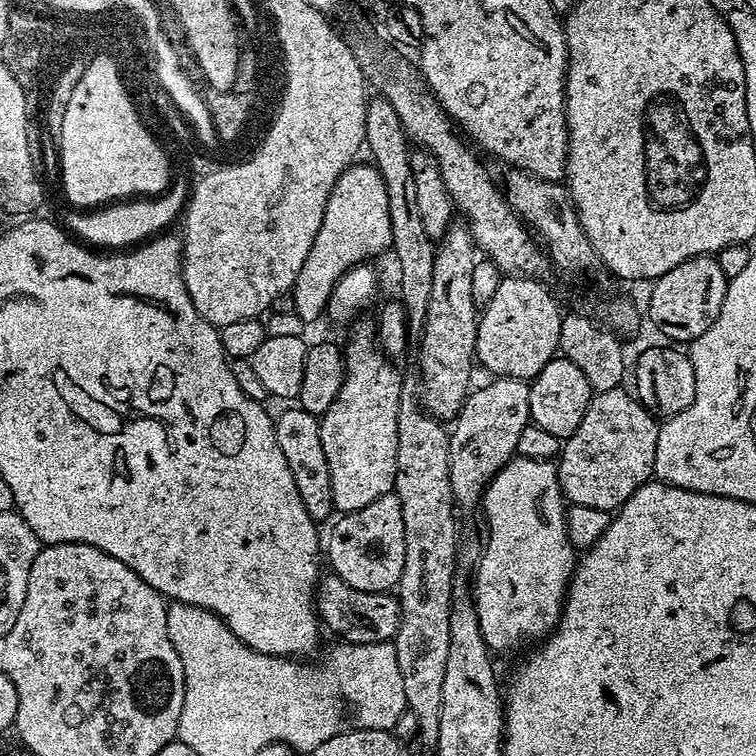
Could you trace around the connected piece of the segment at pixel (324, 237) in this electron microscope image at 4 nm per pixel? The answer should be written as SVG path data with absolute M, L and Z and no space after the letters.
M353 163L338 178L326 202L326 214L322 214L318 256L320 252L320 276L327 282L345 276L351 268L367 265L392 246L386 182L382 182L382 174L375 164L360 163Z

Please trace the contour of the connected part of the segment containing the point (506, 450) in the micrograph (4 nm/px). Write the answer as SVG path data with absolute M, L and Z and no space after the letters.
M498 376L489 379L489 381L489 384L482 385L480 389L477 387L475 390L469 391L467 400L464 401L464 405L460 408L460 415L455 417L450 428L448 438L450 486L452 487L453 501L461 509L463 509L462 507L472 508L475 504L477 507L483 501L488 483L502 471L509 460L516 456L518 437L521 436L522 430L526 430L526 426L532 418L530 414L529 381L506 378L505 376Z

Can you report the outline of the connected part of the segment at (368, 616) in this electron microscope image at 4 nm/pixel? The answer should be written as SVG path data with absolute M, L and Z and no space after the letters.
M328 574L318 585L318 619L345 644L373 644L392 640L400 625L400 601L388 592L354 590L335 574Z

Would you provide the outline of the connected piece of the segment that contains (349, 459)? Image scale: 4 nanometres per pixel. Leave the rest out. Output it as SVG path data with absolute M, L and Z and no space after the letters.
M371 319L351 325L348 345L343 345L344 381L330 410L320 417L322 451L330 465L330 486L334 489L336 512L343 514L370 506L374 498L396 487L398 458L398 406L402 372L380 350Z

